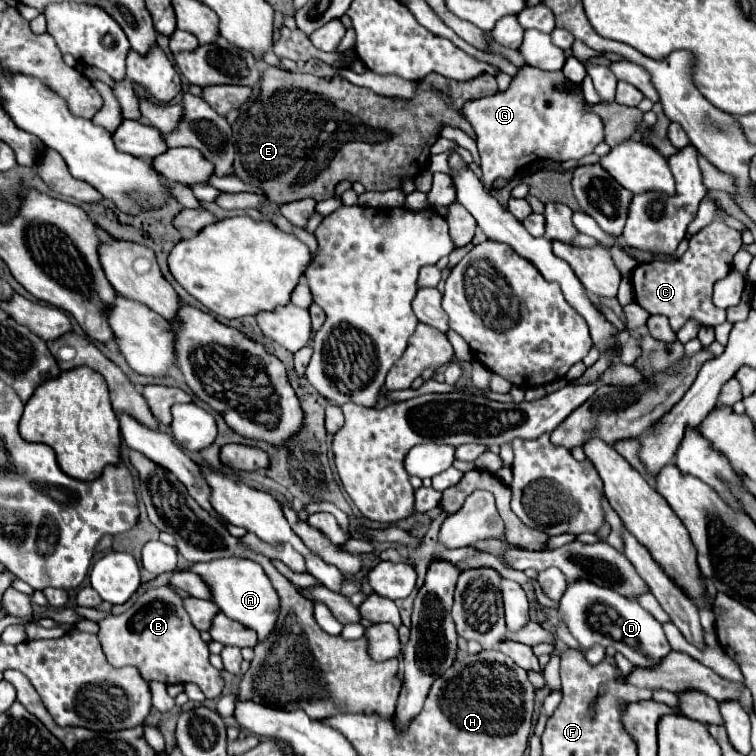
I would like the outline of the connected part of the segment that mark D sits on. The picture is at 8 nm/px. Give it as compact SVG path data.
M576 579L568 583L558 611L560 621L580 643L582 651L588 651L594 645L614 647L636 667L652 667L672 651L662 625L648 611L644 611L638 601L628 599L618 591L610 591L610 587L590 583L588 579Z

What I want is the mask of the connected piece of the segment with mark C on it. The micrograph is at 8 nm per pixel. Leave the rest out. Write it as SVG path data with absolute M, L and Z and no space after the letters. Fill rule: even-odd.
M714 219L708 227L690 237L690 247L676 263L650 261L640 263L632 273L632 287L636 303L648 313L660 313L670 319L670 327L678 331L686 321L694 319L700 325L720 325L726 319L726 311L712 305L712 285L732 269L732 257L740 249L740 233L720 219Z

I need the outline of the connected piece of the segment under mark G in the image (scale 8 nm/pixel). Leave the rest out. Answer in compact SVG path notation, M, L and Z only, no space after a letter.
M520 67L518 73L512 77L506 91L498 91L490 97L470 99L460 109L460 115L472 125L476 135L476 145L480 153L480 169L482 169L482 183L484 187L492 187L494 179L506 177L510 179L514 173L524 171L528 165L534 167L534 161L542 159L582 159L584 155L592 153L598 143L604 141L604 123L594 111L586 111L584 93L574 85L570 79L562 75L562 71L542 71L536 67Z

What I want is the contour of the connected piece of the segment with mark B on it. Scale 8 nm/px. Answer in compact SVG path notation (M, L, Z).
M168 587L150 589L122 615L98 621L98 639L110 665L132 665L148 683L196 683L208 699L220 695L224 681L208 661L208 647L182 607L182 599Z

